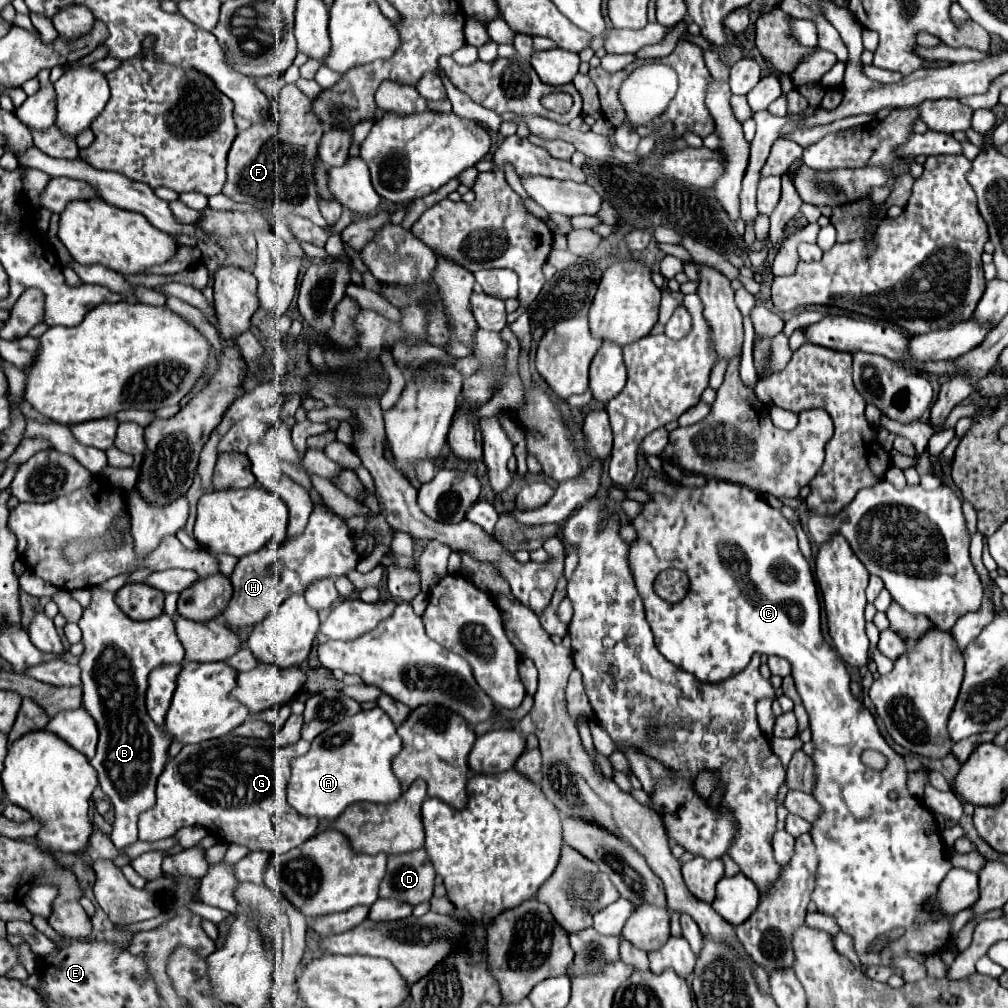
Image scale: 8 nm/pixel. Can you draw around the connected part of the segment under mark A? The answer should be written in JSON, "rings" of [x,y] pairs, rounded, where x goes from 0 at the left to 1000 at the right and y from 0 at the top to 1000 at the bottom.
{"rings":[[[378,702],[358,704],[318,726],[305,748],[289,754],[285,794],[299,810],[334,813],[350,796],[392,796],[398,778],[390,770],[388,758],[398,746],[398,732],[392,718]]]}

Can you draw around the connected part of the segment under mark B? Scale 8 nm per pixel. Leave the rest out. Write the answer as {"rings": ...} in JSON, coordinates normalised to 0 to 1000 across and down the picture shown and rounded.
{"rings":[[[90,583],[90,589],[90,601],[78,615],[84,641],[78,655],[82,702],[94,712],[98,724],[96,748],[90,760],[96,764],[98,780],[114,804],[110,833],[116,843],[124,843],[136,835],[138,808],[154,798],[154,778],[166,758],[168,740],[172,736],[170,730],[162,726],[162,720],[146,710],[146,675],[152,663],[180,659],[184,647],[168,611],[160,609],[144,617],[134,617],[116,603],[110,587]]]}

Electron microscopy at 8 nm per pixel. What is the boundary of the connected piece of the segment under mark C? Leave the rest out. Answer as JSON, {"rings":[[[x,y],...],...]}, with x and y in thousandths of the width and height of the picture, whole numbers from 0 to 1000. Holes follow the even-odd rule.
{"rings":[[[644,474],[638,484],[648,492],[648,496],[640,500],[636,512],[628,516],[634,534],[626,540],[624,558],[654,647],[666,659],[678,663],[699,679],[711,679],[737,667],[749,647],[775,651],[785,657],[785,671],[789,673],[791,687],[803,708],[803,722],[807,728],[805,736],[809,738],[807,790],[814,800],[814,808],[805,817],[803,827],[813,849],[809,883],[805,887],[811,903],[824,909],[834,925],[846,931],[848,944],[856,958],[886,958],[884,950],[896,948],[898,944],[912,944],[918,948],[932,946],[932,942],[941,935],[945,909],[936,905],[918,905],[918,897],[928,889],[932,877],[945,861],[939,853],[934,821],[916,794],[902,786],[902,766],[896,750],[878,736],[866,708],[844,688],[844,673],[836,655],[832,655],[830,647],[824,645],[814,631],[811,581],[805,562],[791,542],[787,522],[773,506],[765,504],[741,482],[703,476],[697,484],[680,484],[676,480],[662,480],[656,474]],[[662,563],[678,565],[684,571],[684,587],[672,599],[656,595],[648,585],[652,569]],[[862,742],[880,750],[880,762],[876,766],[864,764],[854,756],[854,748]],[[884,784],[892,786],[890,794],[882,794],[880,788]],[[892,919],[898,921],[898,927],[892,933],[884,935],[874,946],[862,946],[862,937],[870,929]]]}

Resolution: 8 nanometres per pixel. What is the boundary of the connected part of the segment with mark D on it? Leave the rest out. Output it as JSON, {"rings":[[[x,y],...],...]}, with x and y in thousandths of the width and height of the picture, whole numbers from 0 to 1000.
{"rings":[[[422,841],[386,849],[384,867],[376,879],[376,889],[394,891],[412,899],[428,893],[432,869],[432,861]]]}

